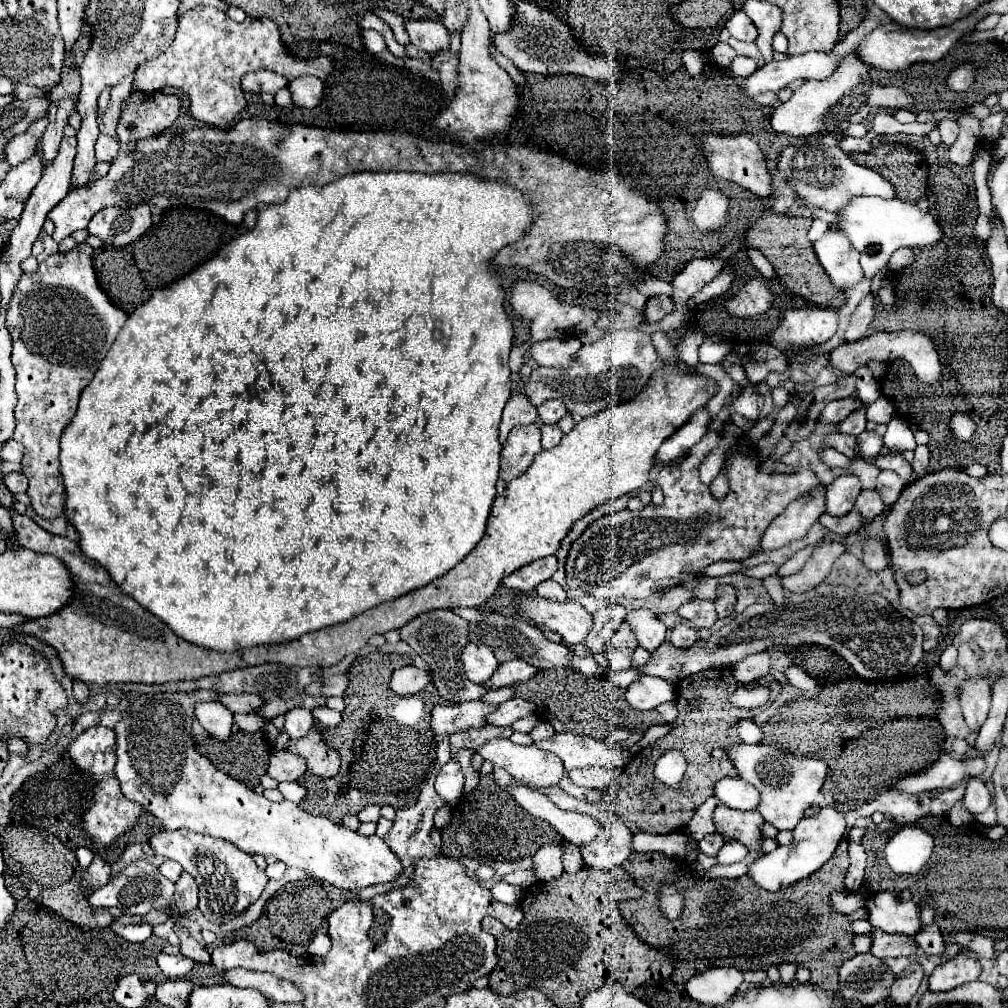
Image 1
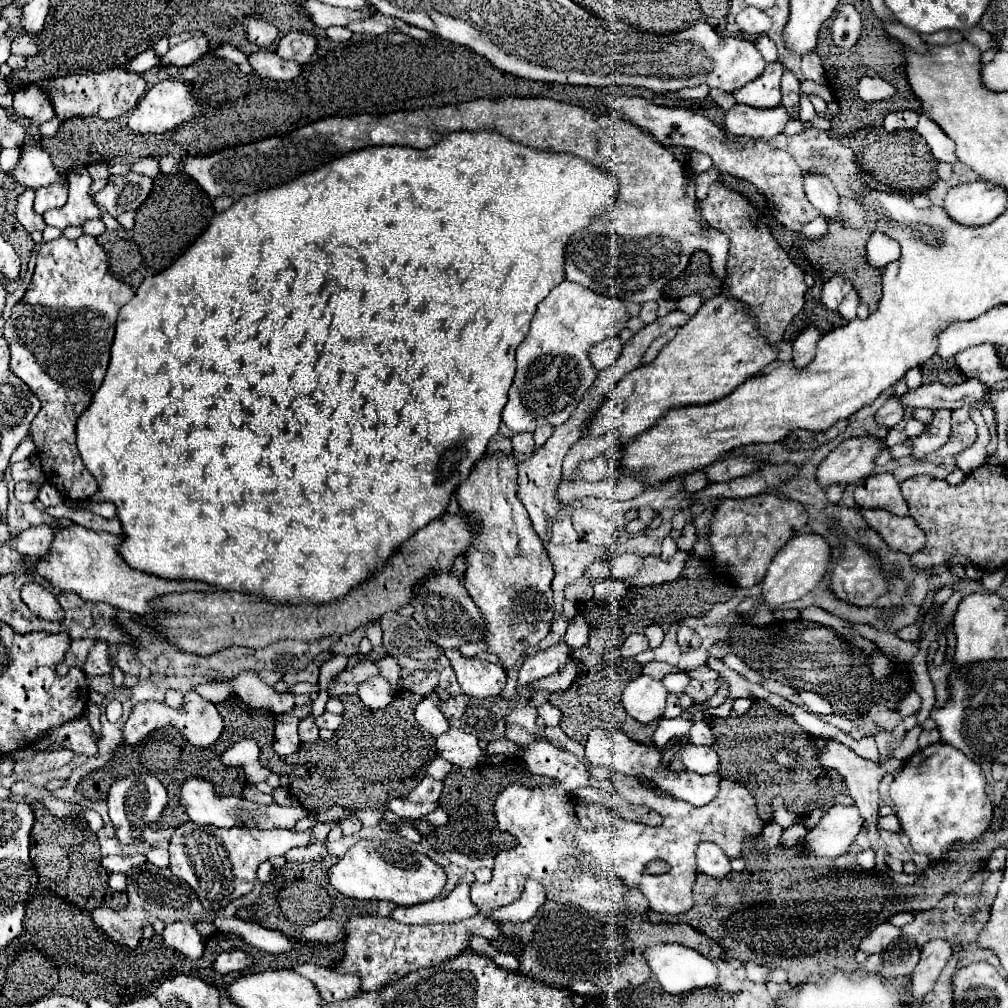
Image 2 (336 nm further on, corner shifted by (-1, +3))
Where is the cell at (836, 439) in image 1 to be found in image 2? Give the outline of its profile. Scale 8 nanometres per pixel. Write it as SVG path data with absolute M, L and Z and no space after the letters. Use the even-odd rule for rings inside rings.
M936 410L936 416L932 424L926 426L926 432L914 438L908 438L908 442L914 446L914 458L924 458L926 454L938 450L944 446L952 436L950 430L950 410Z

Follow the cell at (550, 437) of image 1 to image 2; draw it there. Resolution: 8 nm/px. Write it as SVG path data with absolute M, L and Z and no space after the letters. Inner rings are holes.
M516 434L512 438L512 448L516 454L522 454L522 456L530 456L534 450L536 450L536 444L532 440L532 434Z

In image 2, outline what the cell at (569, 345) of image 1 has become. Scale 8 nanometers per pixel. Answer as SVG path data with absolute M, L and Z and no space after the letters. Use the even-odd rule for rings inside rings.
M612 336L604 342L598 342L590 348L590 360L598 370L608 368L622 354L622 342L618 336Z

